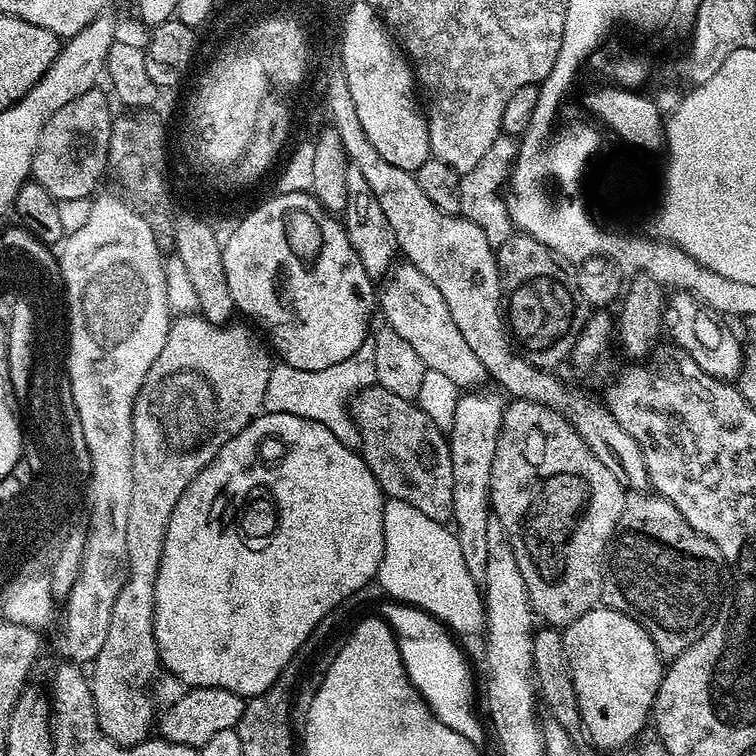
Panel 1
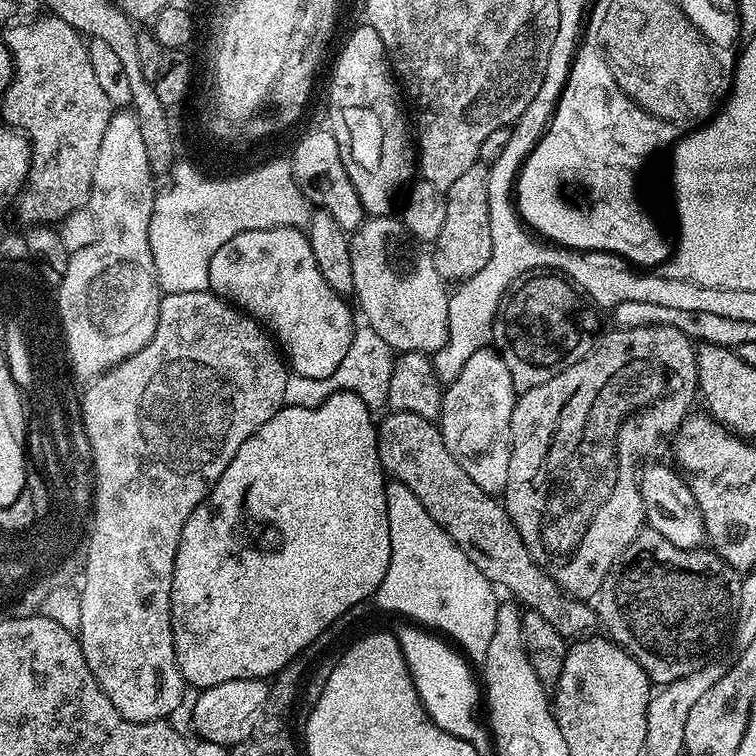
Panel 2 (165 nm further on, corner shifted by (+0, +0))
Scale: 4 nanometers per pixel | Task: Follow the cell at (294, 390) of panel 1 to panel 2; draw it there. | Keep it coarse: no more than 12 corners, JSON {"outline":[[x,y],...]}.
{"outline":[[367,324],[353,331],[334,374],[291,373],[289,407],[313,408],[336,392],[371,410],[388,402],[395,357]]}

